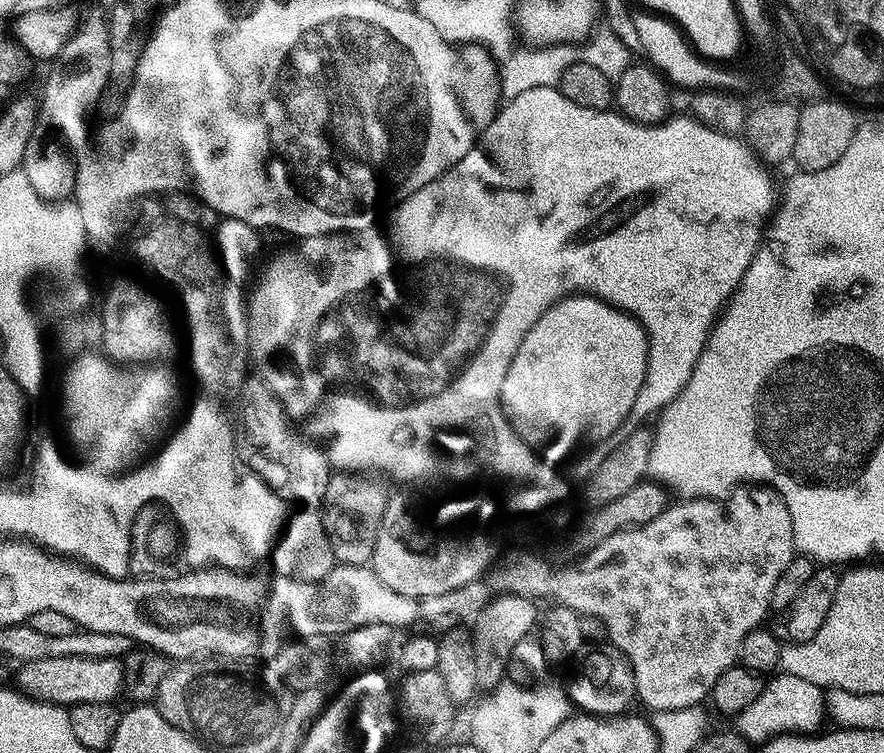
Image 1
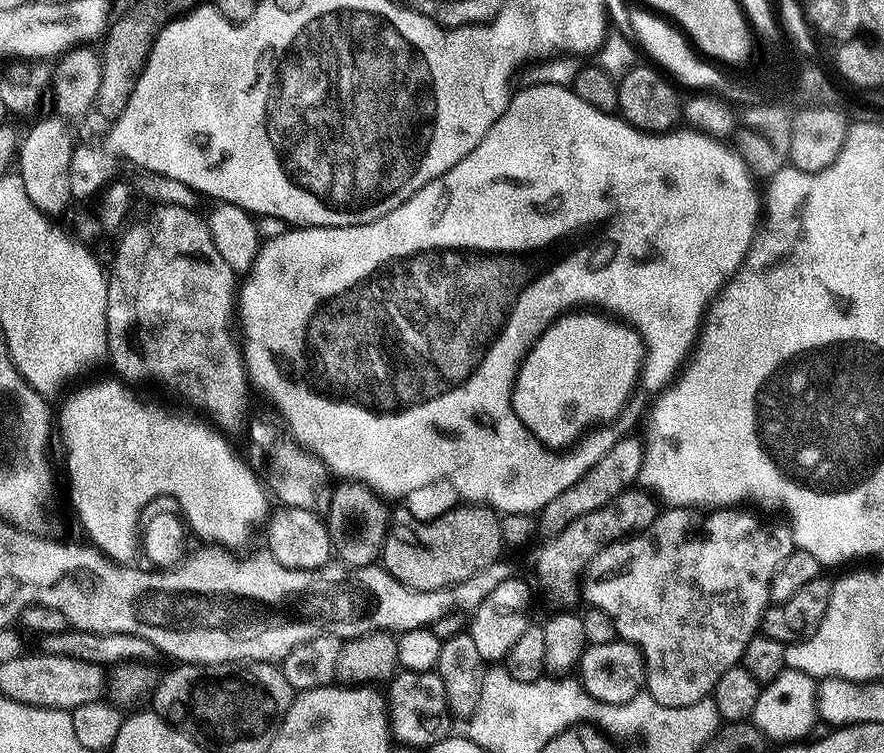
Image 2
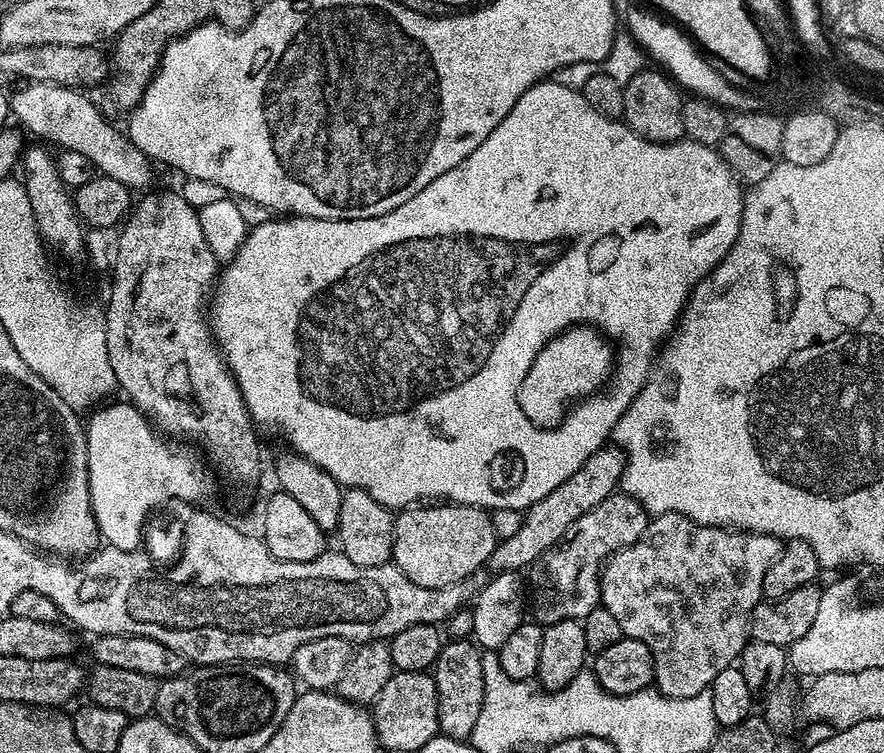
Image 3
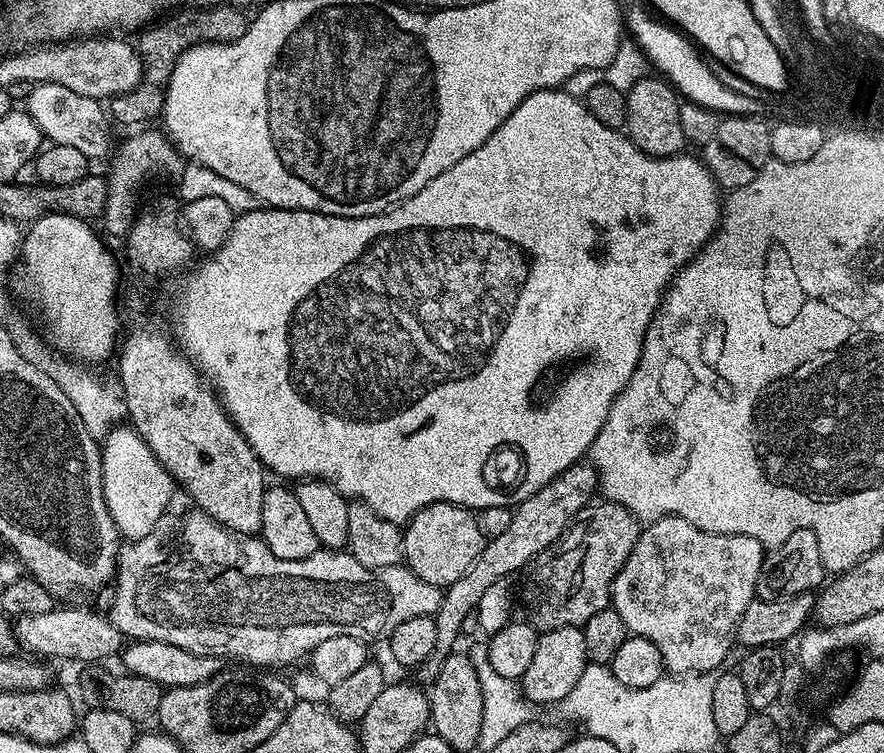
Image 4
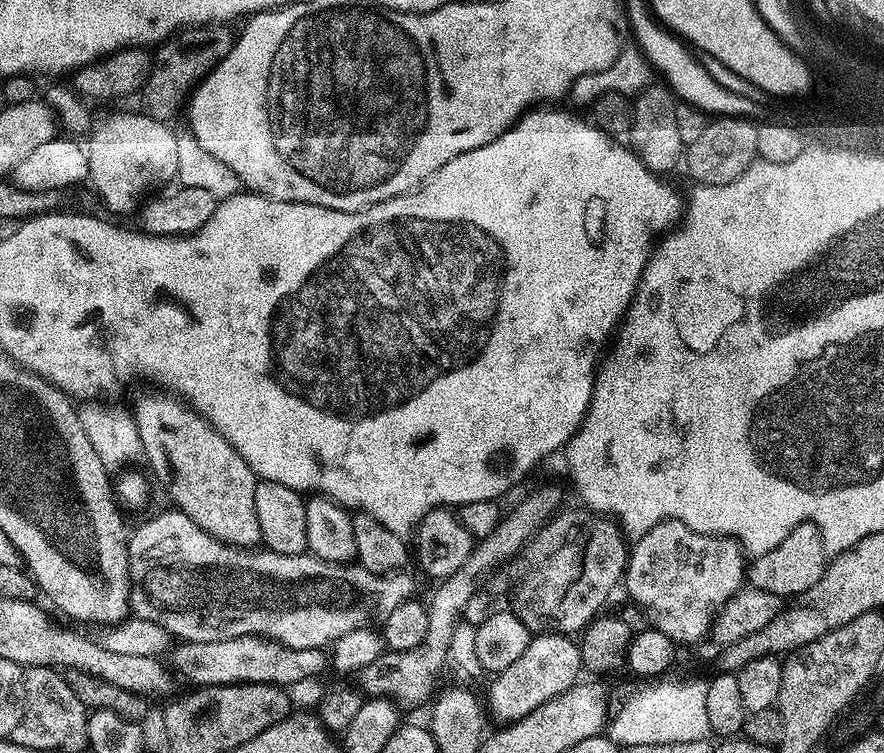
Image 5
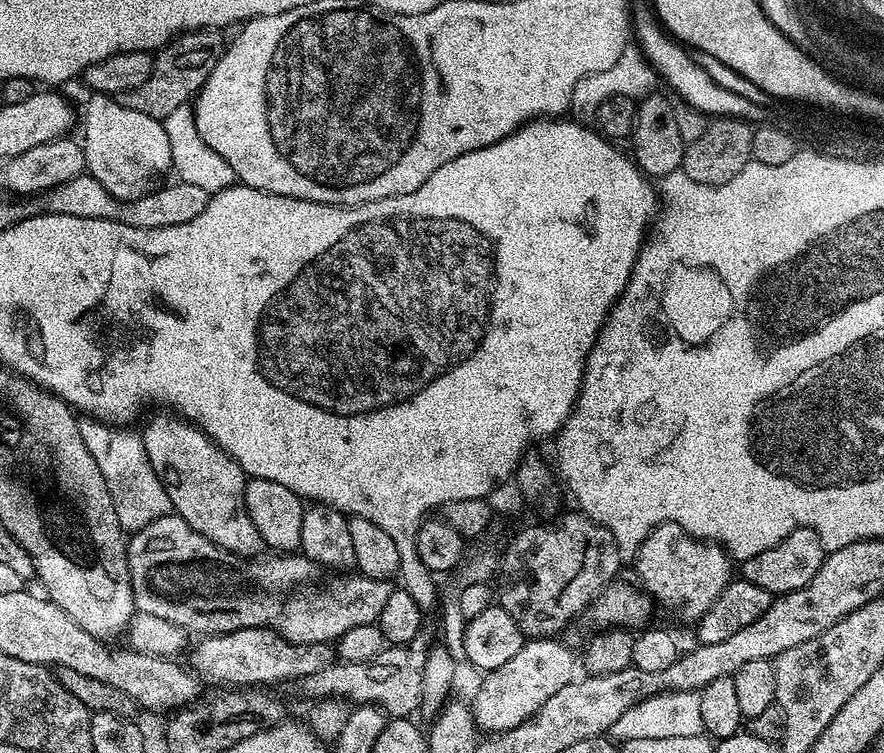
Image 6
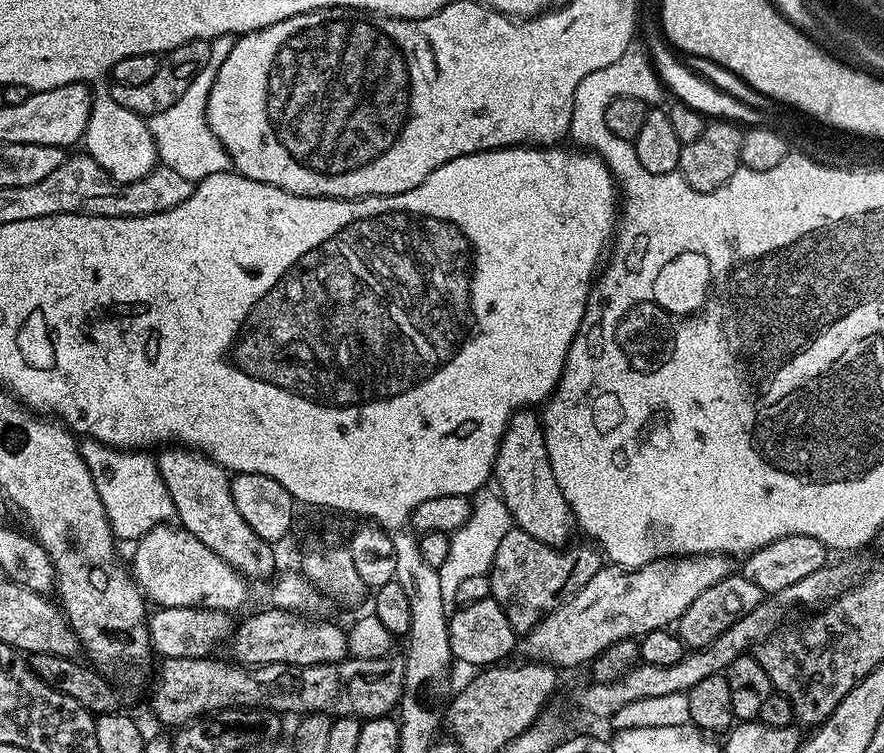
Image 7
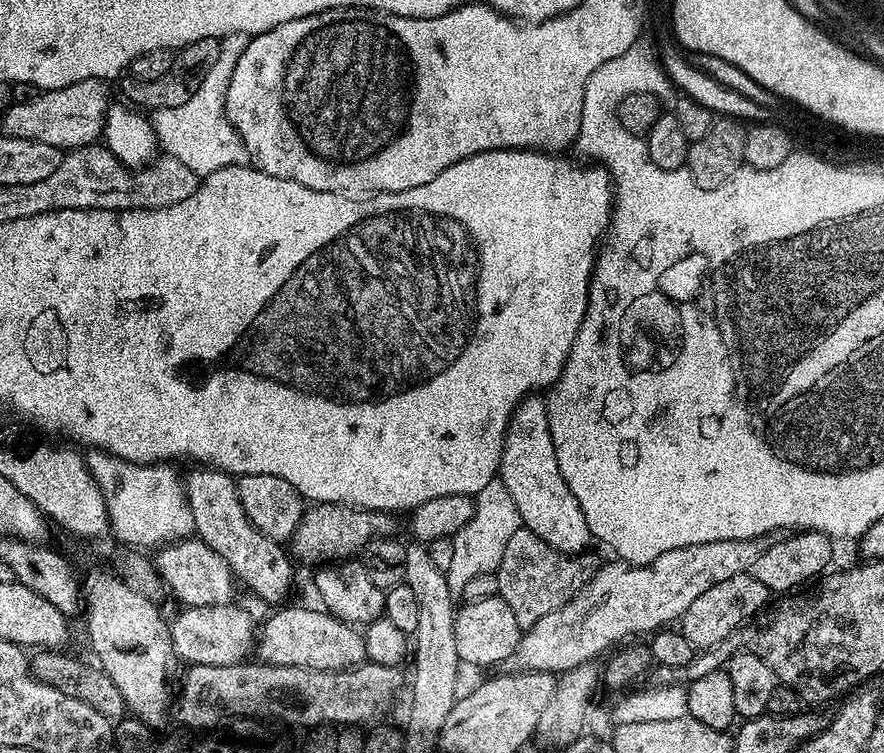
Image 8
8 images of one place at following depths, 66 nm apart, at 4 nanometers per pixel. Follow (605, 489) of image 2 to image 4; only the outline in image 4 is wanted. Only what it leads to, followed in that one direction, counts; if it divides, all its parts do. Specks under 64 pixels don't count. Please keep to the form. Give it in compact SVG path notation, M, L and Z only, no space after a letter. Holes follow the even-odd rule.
M581 462L571 464L562 474L546 482L542 490L530 494L530 498L512 508L510 526L502 534L491 537L485 543L478 558L472 560L470 570L466 570L466 574L462 574L458 582L443 589L444 600L434 617L438 626L436 648L432 652L432 657L418 669L418 675L424 679L424 682L430 682L435 678L440 669L440 661L457 647L456 639L464 632L466 618L475 613L482 594L486 594L486 589L494 586L494 582L511 577L511 572L520 572L524 567L527 569L532 559L542 554L542 550L549 548L576 519L576 515L587 504L593 503L597 492L596 469L591 463Z

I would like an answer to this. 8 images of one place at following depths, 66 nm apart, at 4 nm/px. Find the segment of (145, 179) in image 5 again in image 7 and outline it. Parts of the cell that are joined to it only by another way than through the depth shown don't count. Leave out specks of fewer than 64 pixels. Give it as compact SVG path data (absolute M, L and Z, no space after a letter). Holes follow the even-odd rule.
M109 89L93 93L90 122L85 132L84 147L87 155L95 158L114 181L131 184L149 175L158 162L156 140L145 117L119 106Z

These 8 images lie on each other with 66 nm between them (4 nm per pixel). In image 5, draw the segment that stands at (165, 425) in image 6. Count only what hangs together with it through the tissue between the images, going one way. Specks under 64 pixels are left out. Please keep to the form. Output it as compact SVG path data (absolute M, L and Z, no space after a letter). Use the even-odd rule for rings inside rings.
M164 391L144 392L134 403L142 456L148 459L157 482L168 491L169 498L176 503L173 505L211 536L245 550L259 545L258 510L254 510L258 478L254 470L187 399Z

